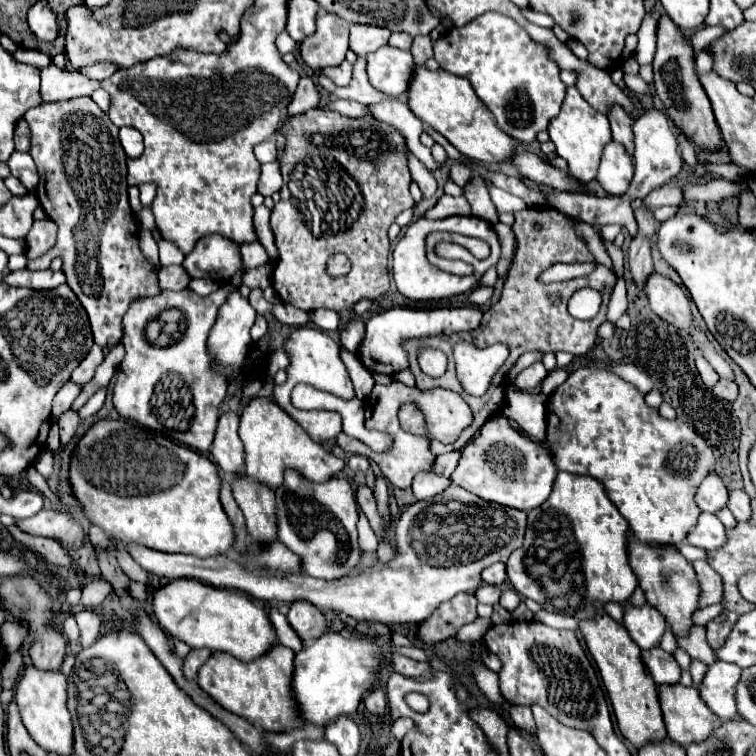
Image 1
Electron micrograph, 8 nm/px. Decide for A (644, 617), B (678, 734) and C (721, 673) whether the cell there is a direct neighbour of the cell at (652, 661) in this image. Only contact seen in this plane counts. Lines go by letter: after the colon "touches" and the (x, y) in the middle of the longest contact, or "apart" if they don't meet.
A: touches (650, 648)
B: touches (667, 684)
C: apart

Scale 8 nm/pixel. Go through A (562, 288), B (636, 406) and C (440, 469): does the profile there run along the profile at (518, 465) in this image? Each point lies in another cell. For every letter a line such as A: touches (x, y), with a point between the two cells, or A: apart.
A: touches (478, 429)
B: touches (550, 455)
C: touches (457, 464)

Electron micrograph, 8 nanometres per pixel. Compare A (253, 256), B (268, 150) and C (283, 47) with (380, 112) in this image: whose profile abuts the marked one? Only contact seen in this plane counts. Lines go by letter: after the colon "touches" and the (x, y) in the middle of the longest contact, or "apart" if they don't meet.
A: apart
B: apart
C: apart

